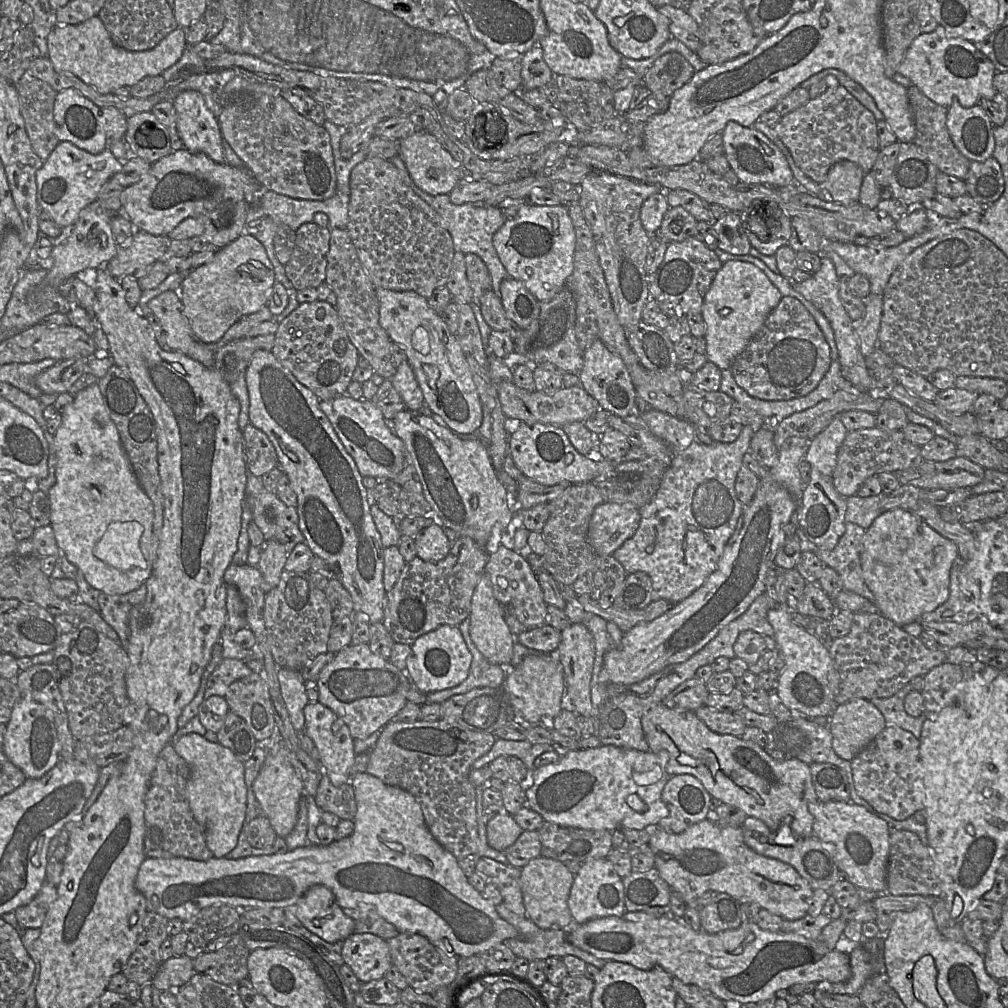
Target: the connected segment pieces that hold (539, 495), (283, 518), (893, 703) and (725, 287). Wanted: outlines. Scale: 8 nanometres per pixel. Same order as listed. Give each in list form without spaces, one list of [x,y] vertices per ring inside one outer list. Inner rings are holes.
[[[525,475],[517,481],[517,511],[529,509],[537,504],[549,503],[558,498],[572,484],[567,482],[559,483],[554,486],[542,485]]]
[[[247,467],[246,502],[251,508],[253,521],[261,529],[267,540],[274,540],[284,545],[287,557],[299,543],[306,543],[299,529],[297,508],[284,504],[273,492],[267,490],[261,478],[254,476]]]
[[[907,683],[893,696],[889,698],[872,698],[870,702],[883,714],[886,725],[896,724],[919,739],[925,716],[921,714],[918,717],[913,717],[905,711],[904,699],[910,691],[912,691],[911,685]]]
[[[731,260],[723,263],[704,296],[701,315],[705,322],[708,361],[721,370],[730,369],[732,361],[761,329],[783,295],[764,272],[752,263]]]

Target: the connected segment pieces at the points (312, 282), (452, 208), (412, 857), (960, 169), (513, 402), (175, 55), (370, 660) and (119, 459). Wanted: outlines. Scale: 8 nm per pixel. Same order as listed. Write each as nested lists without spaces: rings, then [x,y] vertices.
[[[315,222],[304,223],[296,231],[295,246],[287,264],[285,274],[297,291],[306,288],[317,288],[326,279],[327,254],[329,251],[331,230]]]
[[[400,155],[390,159],[391,163],[398,170],[402,180],[427,204],[429,204],[443,219],[443,223],[448,229],[456,252],[464,254],[474,254],[479,256],[486,264],[492,280],[492,289],[500,297],[500,286],[504,279],[509,277],[502,264],[497,251],[493,245],[494,234],[502,227],[507,217],[498,207],[491,207],[480,204],[453,204],[449,194],[430,195],[420,189],[413,181],[407,166]]]
[[[368,772],[355,774],[350,781],[353,786],[357,812],[354,822],[353,833],[329,845],[308,844],[294,850],[273,855],[251,856],[240,859],[215,858],[207,861],[197,861],[187,858],[151,858],[147,857],[141,864],[136,881],[136,888],[145,896],[149,911],[156,912],[166,918],[178,918],[183,922],[197,915],[202,909],[215,905],[229,905],[239,909],[251,908],[285,908],[293,907],[299,899],[314,885],[323,885],[329,888],[335,895],[336,901],[341,908],[355,908],[362,911],[375,911],[387,922],[393,924],[400,933],[414,933],[427,938],[433,945],[440,948],[449,955],[458,958],[466,958],[472,955],[480,955],[498,943],[503,943],[507,939],[516,938],[519,932],[511,924],[503,920],[496,911],[496,906],[484,899],[476,889],[468,882],[468,877],[459,866],[458,859],[445,848],[443,848],[430,833],[424,819],[423,811],[416,798],[408,791],[384,783],[378,777]]]
[[[916,86],[907,87],[907,94],[916,127],[913,143],[926,153],[929,160],[940,172],[964,180],[968,174],[971,161],[959,152],[950,138],[946,126],[948,109],[930,100]]]
[[[503,381],[497,385],[499,401],[508,419],[515,419],[532,425],[546,423],[563,426],[570,422],[585,422],[601,409],[599,403],[578,384],[569,388],[562,388],[553,395],[538,391],[527,391],[514,384],[513,381]]]
[[[94,16],[77,25],[56,25],[47,37],[47,57],[58,73],[72,74],[100,94],[109,94],[145,77],[162,75],[181,58],[186,46],[184,28],[178,27],[150,50],[128,51],[112,41],[101,19]]]
[[[351,644],[337,652],[333,660],[319,674],[316,685],[319,690],[319,702],[330,708],[349,727],[353,739],[364,740],[374,732],[381,731],[404,708],[408,702],[407,694],[411,679],[393,665],[390,659],[382,657],[372,650],[369,644]]]
[[[94,383],[84,390],[80,391],[62,413],[62,421],[59,428],[54,434],[54,442],[56,447],[56,482],[50,488],[47,495],[50,502],[50,526],[53,528],[55,539],[62,554],[74,565],[76,565],[83,573],[86,581],[93,588],[105,594],[126,594],[141,585],[145,584],[152,572],[152,565],[149,563],[150,543],[152,541],[152,526],[154,519],[153,503],[147,496],[137,480],[133,467],[125,453],[121,444],[119,432],[110,418],[108,407],[101,394],[98,383]]]

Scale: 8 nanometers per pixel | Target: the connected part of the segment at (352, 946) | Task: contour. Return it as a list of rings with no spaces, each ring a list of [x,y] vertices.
[[[354,933],[342,941],[341,955],[361,983],[385,978],[392,958],[387,940],[371,933]]]

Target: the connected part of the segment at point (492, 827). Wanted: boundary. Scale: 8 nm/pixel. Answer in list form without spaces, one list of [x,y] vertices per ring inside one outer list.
[[[500,812],[487,822],[487,841],[492,848],[504,852],[524,830],[507,812]]]

